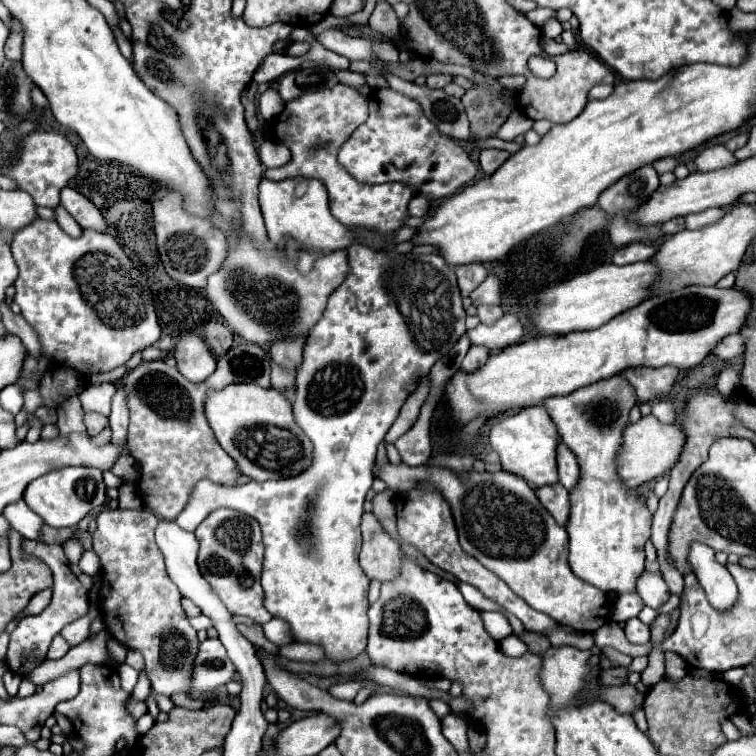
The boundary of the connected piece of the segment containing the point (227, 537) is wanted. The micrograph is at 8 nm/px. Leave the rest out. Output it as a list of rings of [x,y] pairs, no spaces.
[[[233,508],[213,510],[195,530],[199,540],[199,570],[207,582],[215,588],[223,604],[233,616],[249,616],[251,620],[265,624],[273,616],[263,608],[261,590],[261,564],[263,564],[263,540],[259,522]]]

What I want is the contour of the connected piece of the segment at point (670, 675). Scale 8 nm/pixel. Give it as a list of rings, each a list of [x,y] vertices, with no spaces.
[[[665,652],[665,680],[679,682],[687,674],[687,662],[675,652]]]

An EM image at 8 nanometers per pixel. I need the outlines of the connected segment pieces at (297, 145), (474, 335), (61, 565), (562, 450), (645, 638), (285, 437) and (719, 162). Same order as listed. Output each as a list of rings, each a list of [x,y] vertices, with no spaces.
[[[337,84],[335,88],[323,92],[303,92],[301,96],[289,100],[283,112],[271,124],[277,136],[273,140],[291,150],[291,160],[285,166],[265,170],[265,178],[315,178],[325,184],[331,214],[339,222],[345,226],[363,226],[383,234],[395,232],[407,218],[407,202],[413,198],[411,188],[403,188],[403,184],[363,184],[351,178],[349,172],[337,162],[339,148],[365,120],[367,98],[345,84]]]
[[[503,314],[493,324],[479,324],[473,330],[469,330],[471,344],[483,344],[493,352],[519,342],[521,336],[523,336],[523,326],[513,314]]]
[[[45,544],[45,558],[43,558],[43,562],[53,572],[53,598],[51,598],[49,606],[41,614],[21,618],[19,628],[15,628],[11,632],[11,642],[9,642],[7,656],[5,656],[5,662],[7,662],[9,670],[19,674],[19,676],[29,674],[37,664],[47,660],[49,644],[63,630],[63,626],[75,622],[77,618],[81,618],[81,616],[85,616],[89,612],[89,590],[93,586],[93,578],[83,574],[83,572],[79,572],[67,560],[63,548],[57,546],[57,544],[53,544],[53,546]]]
[[[563,442],[557,448],[557,466],[559,466],[559,482],[567,490],[573,490],[579,482],[579,464],[573,452]]]
[[[631,618],[625,624],[625,636],[631,644],[647,644],[649,642],[649,626],[643,624],[639,618]]]
[[[243,382],[243,384],[229,384],[221,390],[209,390],[205,402],[205,416],[221,448],[239,464],[239,470],[251,480],[263,482],[271,478],[277,480],[297,476],[299,472],[303,472],[303,468],[307,468],[307,464],[311,464],[311,442],[307,440],[307,436],[303,436],[303,430],[295,424],[291,402],[275,388],[261,388],[259,384]]]
[[[723,144],[707,146],[695,158],[695,166],[697,166],[699,172],[711,172],[711,170],[717,170],[719,166],[729,166],[729,164],[735,164],[735,162],[737,162],[737,158]]]

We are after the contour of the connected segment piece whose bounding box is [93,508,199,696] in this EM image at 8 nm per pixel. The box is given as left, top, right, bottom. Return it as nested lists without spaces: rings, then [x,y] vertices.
[[[103,510],[97,516],[97,530],[93,534],[93,548],[101,558],[101,572],[103,572],[103,586],[101,586],[101,614],[103,620],[115,640],[121,644],[135,648],[145,658],[145,670],[151,680],[151,686],[157,694],[173,696],[173,694],[187,694],[191,686],[191,670],[195,666],[195,658],[199,652],[199,638],[193,626],[189,624],[183,608],[181,596],[175,584],[169,580],[165,572],[163,554],[155,542],[155,528],[159,520],[151,510]]]

